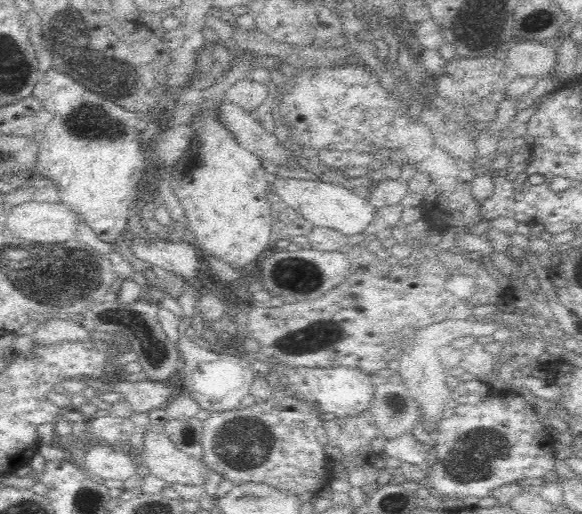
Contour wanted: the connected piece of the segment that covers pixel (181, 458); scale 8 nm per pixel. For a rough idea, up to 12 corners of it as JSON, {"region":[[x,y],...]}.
{"region":[[157,427],[144,433],[142,472],[197,486],[213,476]]}

